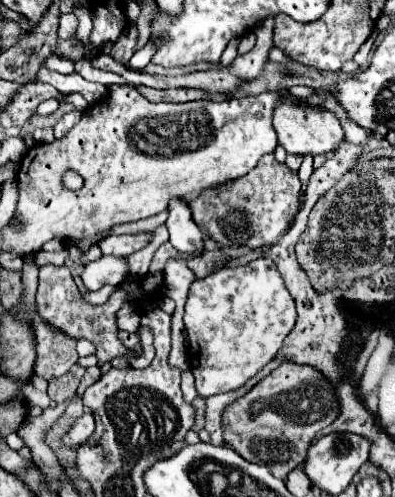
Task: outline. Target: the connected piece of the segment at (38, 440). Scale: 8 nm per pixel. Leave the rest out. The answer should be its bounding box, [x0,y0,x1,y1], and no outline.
[16,395,76,473]

